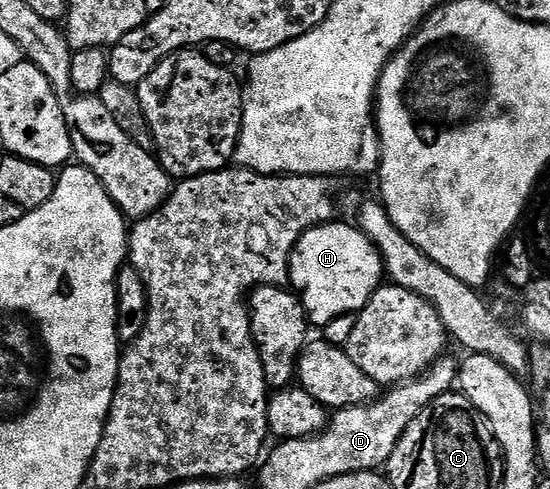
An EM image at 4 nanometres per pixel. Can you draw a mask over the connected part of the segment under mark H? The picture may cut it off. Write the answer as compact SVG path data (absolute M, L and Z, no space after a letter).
M334 219L327 225L308 229L293 249L289 260L289 285L301 298L310 326L323 327L331 319L361 312L361 308L380 289L386 276L381 253L360 227L340 225Z

